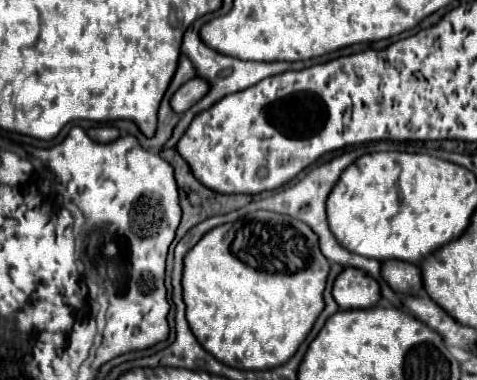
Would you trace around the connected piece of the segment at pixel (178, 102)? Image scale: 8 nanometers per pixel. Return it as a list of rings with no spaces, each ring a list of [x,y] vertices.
[[[190,79],[188,83],[184,83],[172,97],[170,105],[176,113],[184,113],[188,111],[188,107],[192,107],[194,103],[198,103],[198,99],[202,99],[202,95],[206,95],[206,91],[210,89],[206,79]]]

